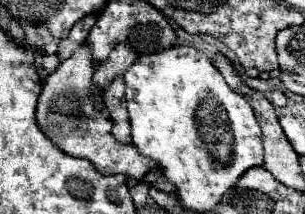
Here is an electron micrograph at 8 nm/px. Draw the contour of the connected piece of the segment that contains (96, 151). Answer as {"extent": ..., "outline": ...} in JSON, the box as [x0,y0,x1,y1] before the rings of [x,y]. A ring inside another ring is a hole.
{"extent":[37,46,155,180],"outline":[[[79,46],[71,58],[59,64],[59,68],[47,76],[41,88],[39,104],[37,104],[37,126],[41,132],[65,154],[75,158],[85,158],[93,162],[93,166],[109,176],[109,174],[123,174],[133,180],[141,180],[155,162],[151,158],[143,158],[135,146],[123,146],[111,136],[111,118],[103,104],[103,98],[95,92],[91,82],[93,78],[93,58],[87,46]]]}

